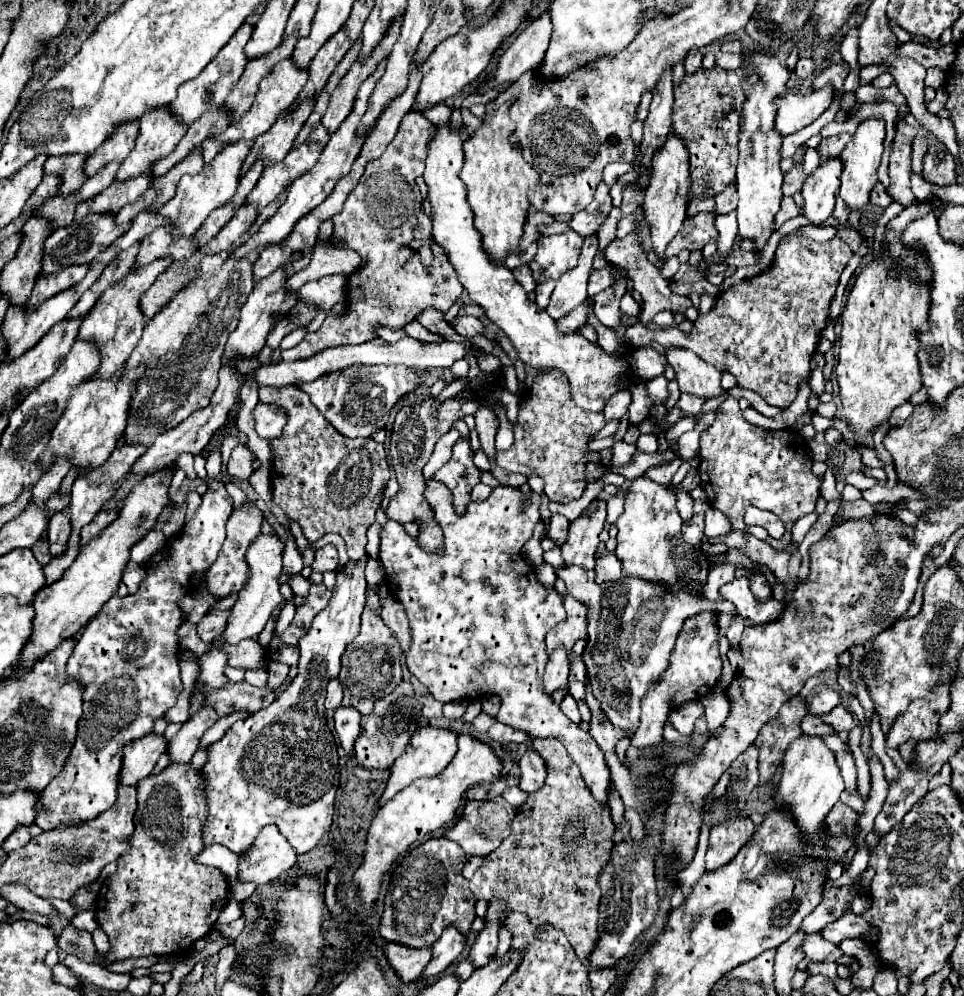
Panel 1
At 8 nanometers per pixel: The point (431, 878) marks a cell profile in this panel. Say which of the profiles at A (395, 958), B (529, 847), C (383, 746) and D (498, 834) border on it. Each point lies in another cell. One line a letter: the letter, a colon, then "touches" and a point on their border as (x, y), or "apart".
A: touches (407, 946)
B: touches (471, 892)
C: apart
D: touches (457, 845)

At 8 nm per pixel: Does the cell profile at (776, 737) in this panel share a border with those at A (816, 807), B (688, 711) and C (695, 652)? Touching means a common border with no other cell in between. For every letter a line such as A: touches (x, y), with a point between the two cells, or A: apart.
A: touches (788, 747)
B: apart
C: apart

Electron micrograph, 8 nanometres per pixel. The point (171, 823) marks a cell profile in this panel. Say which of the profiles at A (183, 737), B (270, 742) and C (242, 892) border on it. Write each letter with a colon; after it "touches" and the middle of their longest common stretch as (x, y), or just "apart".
A: touches (179, 763)
B: touches (207, 807)
C: touches (228, 888)

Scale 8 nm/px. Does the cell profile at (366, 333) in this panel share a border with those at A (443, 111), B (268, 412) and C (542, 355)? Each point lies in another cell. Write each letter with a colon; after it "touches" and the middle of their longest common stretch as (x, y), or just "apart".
A: touches (427, 119)
B: apart
C: touches (451, 266)

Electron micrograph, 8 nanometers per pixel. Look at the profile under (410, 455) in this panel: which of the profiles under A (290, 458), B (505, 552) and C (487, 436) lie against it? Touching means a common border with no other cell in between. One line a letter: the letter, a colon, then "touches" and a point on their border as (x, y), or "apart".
A: touches (389, 463)
B: touches (442, 534)
C: touches (481, 405)

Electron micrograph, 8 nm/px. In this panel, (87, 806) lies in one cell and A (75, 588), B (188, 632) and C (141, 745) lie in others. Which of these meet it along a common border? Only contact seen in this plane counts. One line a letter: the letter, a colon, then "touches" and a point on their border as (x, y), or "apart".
A: touches (97, 612)
B: touches (177, 631)
C: touches (122, 753)

